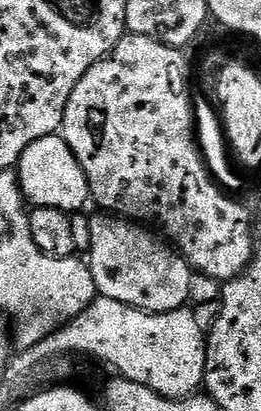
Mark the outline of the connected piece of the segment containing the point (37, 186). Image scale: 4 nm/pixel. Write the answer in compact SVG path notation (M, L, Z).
M62 136L42 137L37 139L37 143L29 143L21 155L17 172L23 196L32 206L59 209L72 215L80 212L84 208L82 205L91 201L91 188L85 179L85 171L81 171L81 163L77 163L73 151L63 142Z

